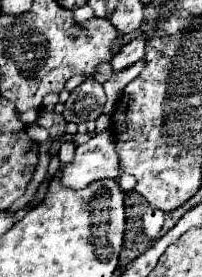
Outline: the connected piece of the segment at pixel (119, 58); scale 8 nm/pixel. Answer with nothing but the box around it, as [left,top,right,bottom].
[111,31,147,71]

